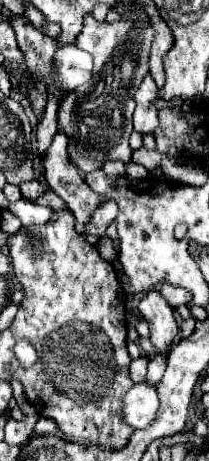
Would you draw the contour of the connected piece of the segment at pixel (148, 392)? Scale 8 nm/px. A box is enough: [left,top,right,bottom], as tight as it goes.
[121,382,159,430]

